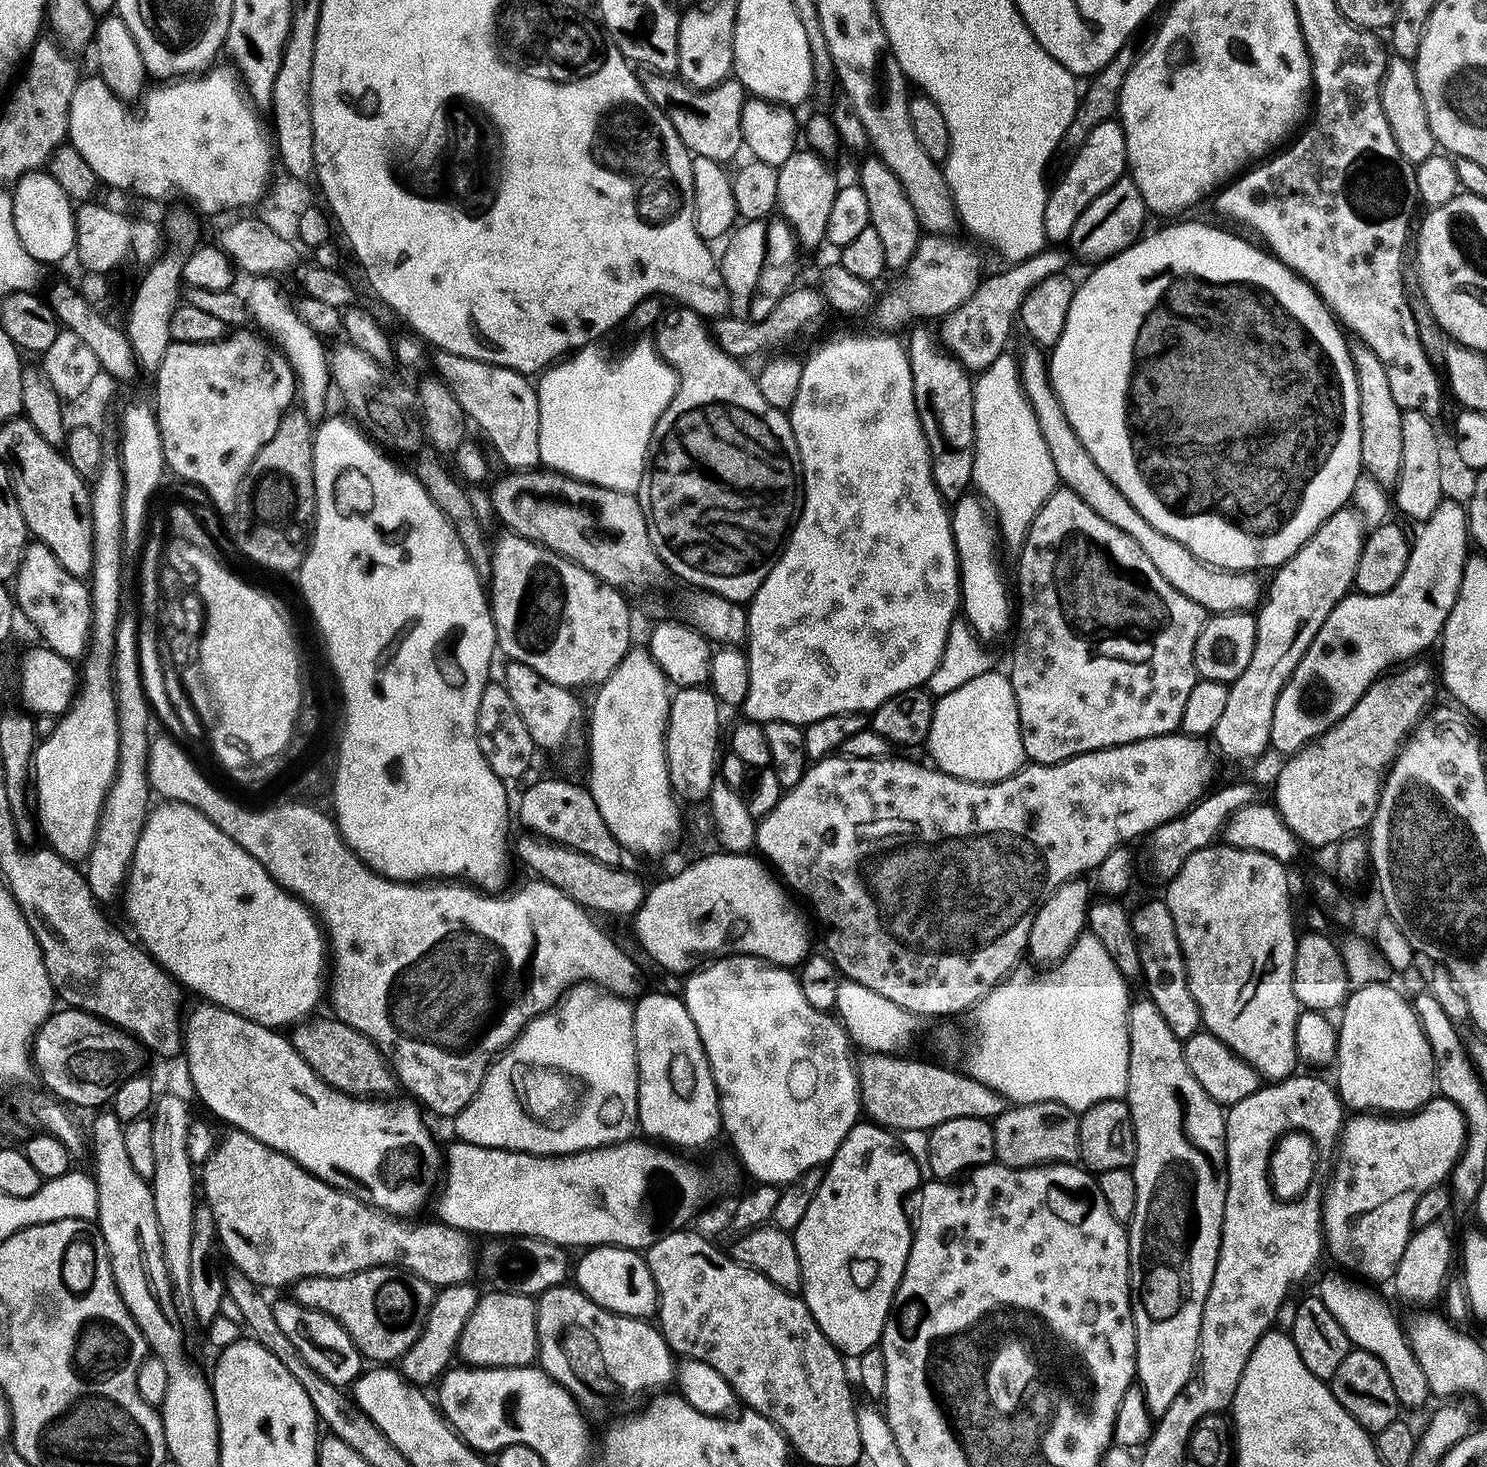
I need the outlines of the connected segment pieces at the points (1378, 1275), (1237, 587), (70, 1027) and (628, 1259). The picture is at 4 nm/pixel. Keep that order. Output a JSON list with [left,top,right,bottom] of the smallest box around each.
[[1322,1098,1467,1285],[1040,415,1262,614],[35,1007,146,1109],[574,1248,660,1321]]

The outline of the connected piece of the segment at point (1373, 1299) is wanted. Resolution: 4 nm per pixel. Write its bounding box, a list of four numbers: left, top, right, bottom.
[1318,1275,1430,1409]

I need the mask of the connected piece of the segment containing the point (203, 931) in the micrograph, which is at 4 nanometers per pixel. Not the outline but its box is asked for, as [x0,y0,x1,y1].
[122,802,326,1030]

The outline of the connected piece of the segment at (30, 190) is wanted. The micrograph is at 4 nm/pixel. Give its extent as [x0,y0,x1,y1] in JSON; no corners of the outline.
[13,170,77,266]

